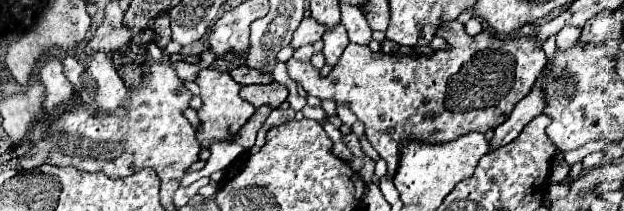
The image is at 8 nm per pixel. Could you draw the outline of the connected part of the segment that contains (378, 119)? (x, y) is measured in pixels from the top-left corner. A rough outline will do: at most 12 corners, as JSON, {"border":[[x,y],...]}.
{"border":[[439,25],[431,55],[349,45],[327,77],[387,161],[403,137],[453,141],[499,127],[547,57],[535,37]]}

